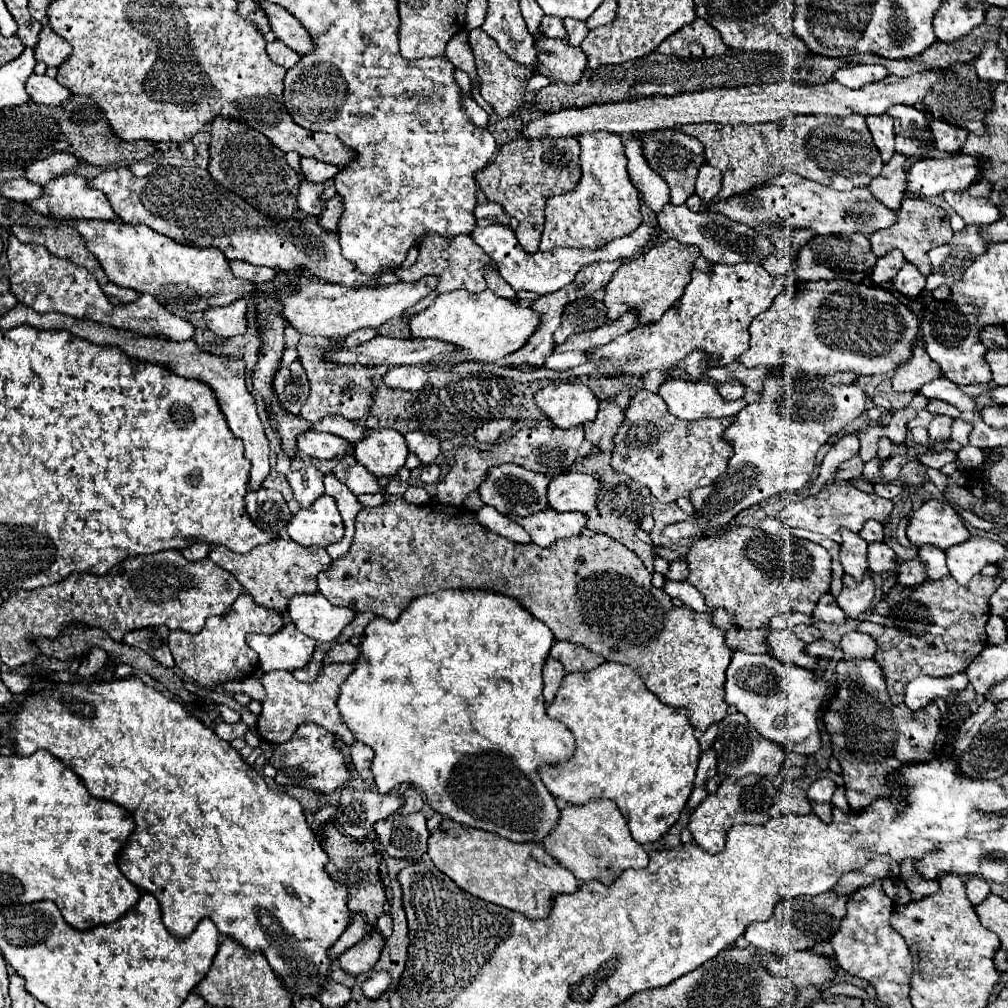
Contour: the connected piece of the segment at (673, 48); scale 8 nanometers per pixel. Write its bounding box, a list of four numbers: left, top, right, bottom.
[658,19,730,57]

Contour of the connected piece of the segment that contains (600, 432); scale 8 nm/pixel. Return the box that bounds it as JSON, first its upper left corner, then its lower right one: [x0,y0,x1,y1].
[584,401,624,451]

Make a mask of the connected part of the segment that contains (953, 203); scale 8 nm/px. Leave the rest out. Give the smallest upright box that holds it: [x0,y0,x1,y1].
[944,191,1000,225]

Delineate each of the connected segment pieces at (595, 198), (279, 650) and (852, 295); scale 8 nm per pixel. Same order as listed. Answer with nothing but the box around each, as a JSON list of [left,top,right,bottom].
[[540,133,642,251],[248,623,316,673],[738,281,916,377]]

